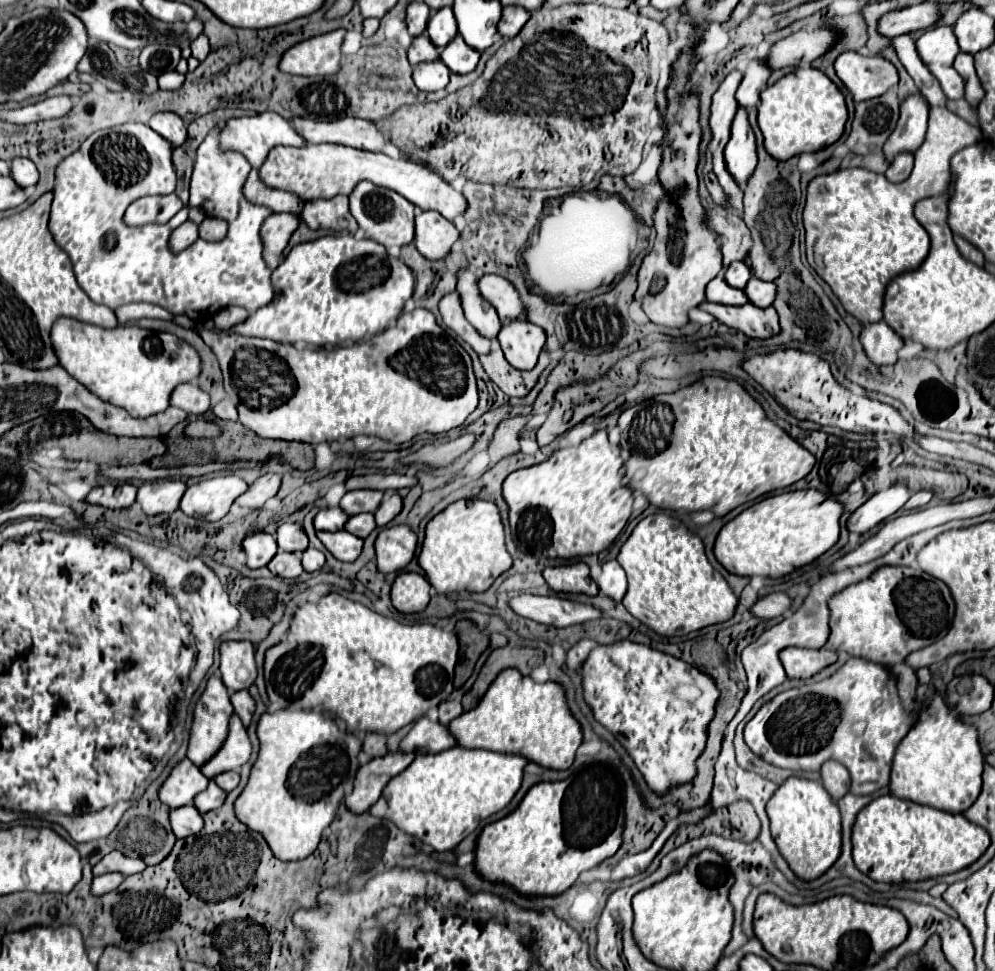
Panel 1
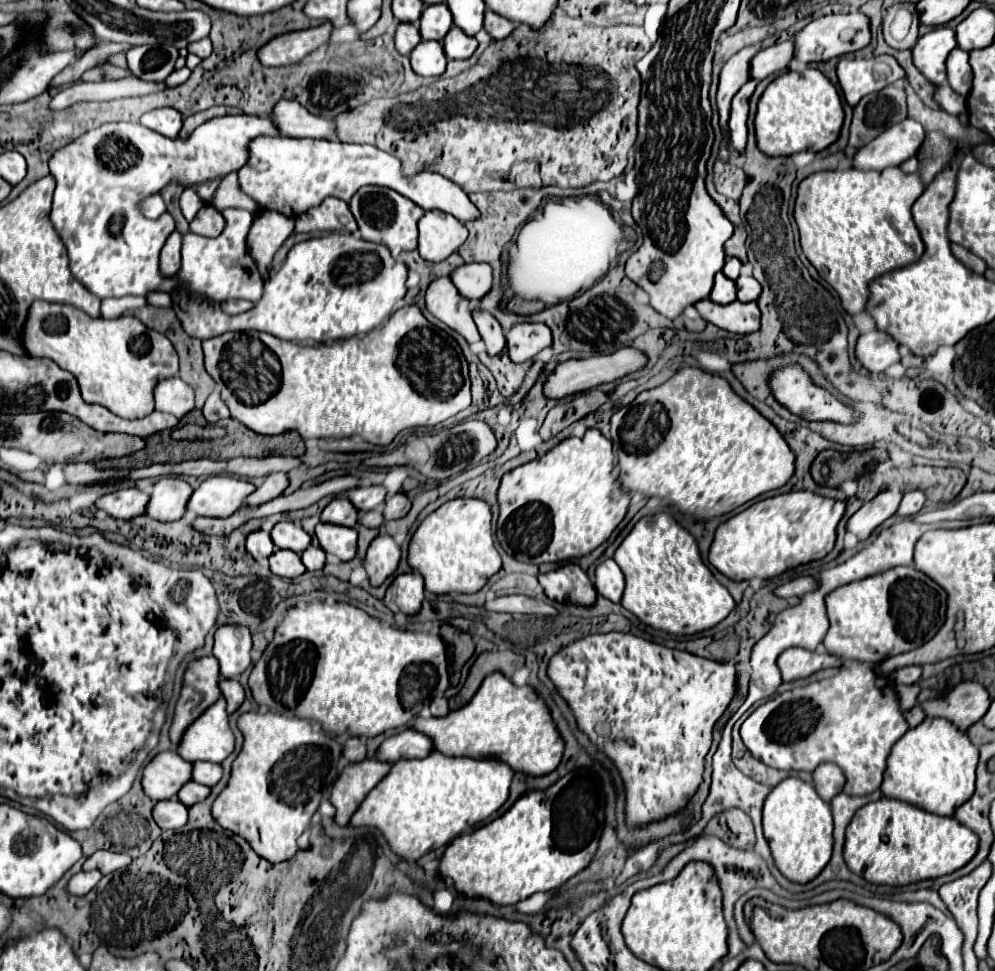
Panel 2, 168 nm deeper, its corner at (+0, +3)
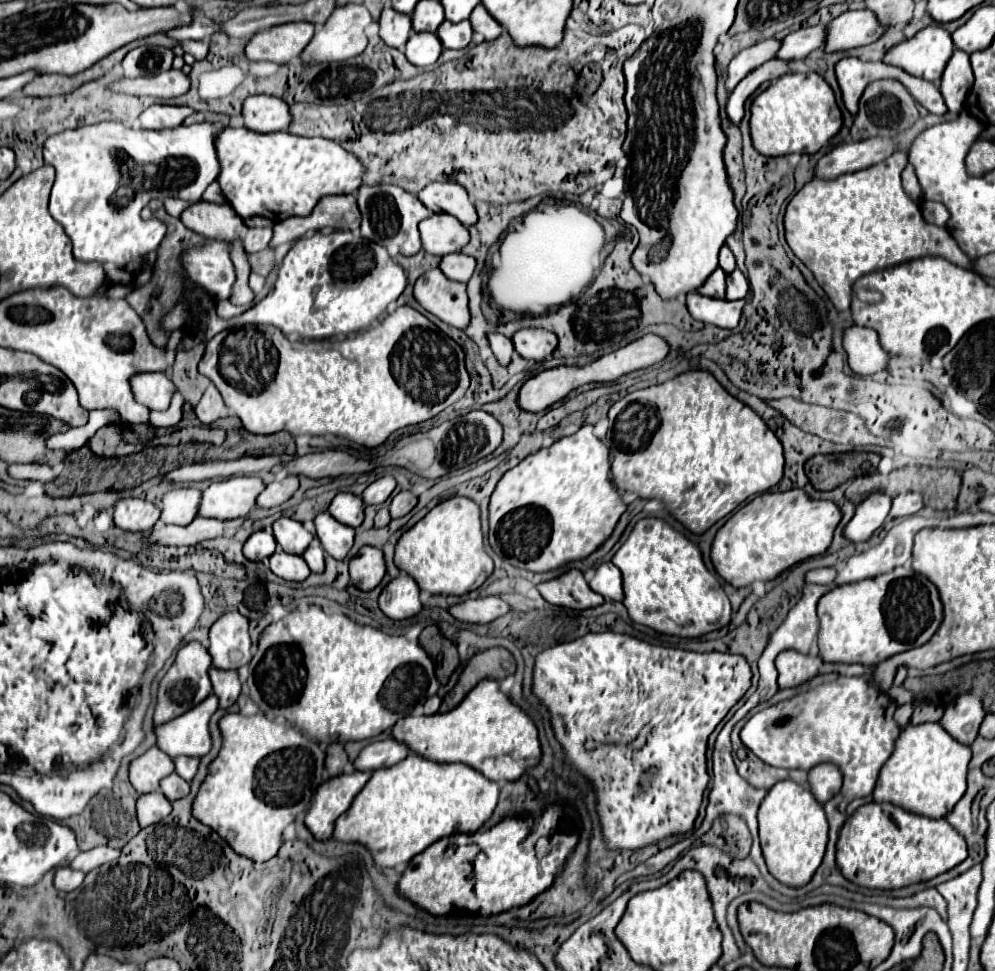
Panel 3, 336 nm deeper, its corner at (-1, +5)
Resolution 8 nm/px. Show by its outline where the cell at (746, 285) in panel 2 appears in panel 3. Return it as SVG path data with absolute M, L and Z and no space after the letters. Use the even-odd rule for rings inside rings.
M735 269L727 277L729 277L729 281L727 281L727 289L725 289L725 299L729 299L729 301L745 299L747 289L749 289L749 283L747 283L745 275L739 269Z

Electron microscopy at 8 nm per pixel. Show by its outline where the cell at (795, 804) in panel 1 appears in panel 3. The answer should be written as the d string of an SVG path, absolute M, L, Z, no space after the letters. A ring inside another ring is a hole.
M785 779L765 795L765 799L761 801L761 809L757 811L757 821L761 851L773 877L789 887L807 885L817 867L821 865L827 845L829 827L821 803L817 803L809 789Z

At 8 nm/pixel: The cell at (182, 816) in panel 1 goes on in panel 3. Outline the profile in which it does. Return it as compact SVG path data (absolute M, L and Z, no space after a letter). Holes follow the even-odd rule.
M161 793L141 795L137 799L137 821L141 827L153 825L171 813L171 801Z

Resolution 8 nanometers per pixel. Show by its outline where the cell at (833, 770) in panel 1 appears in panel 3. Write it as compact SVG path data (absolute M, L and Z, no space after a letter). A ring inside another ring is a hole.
M819 763L809 769L809 789L821 803L829 801L829 797L839 793L841 779L841 771L833 763Z

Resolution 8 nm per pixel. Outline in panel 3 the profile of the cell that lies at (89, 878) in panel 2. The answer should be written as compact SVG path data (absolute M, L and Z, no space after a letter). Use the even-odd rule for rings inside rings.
M59 867L55 871L53 885L59 891L73 891L83 883L83 879L85 879L85 873L81 873L81 871L73 871L69 867Z

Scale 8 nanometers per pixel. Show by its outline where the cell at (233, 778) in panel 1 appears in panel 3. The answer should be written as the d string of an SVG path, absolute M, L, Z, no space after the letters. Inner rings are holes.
M177 757L177 759L173 759L173 763L175 763L175 773L179 777L183 777L185 781L191 781L197 771L199 759L197 757Z

